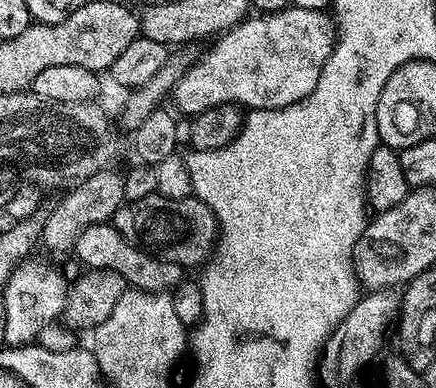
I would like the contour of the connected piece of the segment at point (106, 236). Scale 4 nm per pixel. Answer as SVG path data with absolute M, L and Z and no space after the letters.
M111 222L86 226L86 230L82 230L82 234L78 234L74 245L75 252L77 258L84 263L85 269L114 270L118 274L122 274L122 278L131 287L140 288L144 292L168 292L175 289L186 276L185 269L180 265L151 256L143 248L131 244Z

